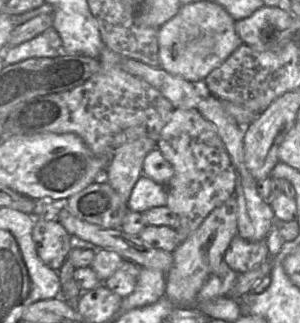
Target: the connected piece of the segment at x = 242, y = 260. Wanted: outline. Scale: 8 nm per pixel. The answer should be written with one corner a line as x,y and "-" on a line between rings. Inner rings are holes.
236,235
223,256
223,261
236,273
245,273
270,258
265,240
249,242

